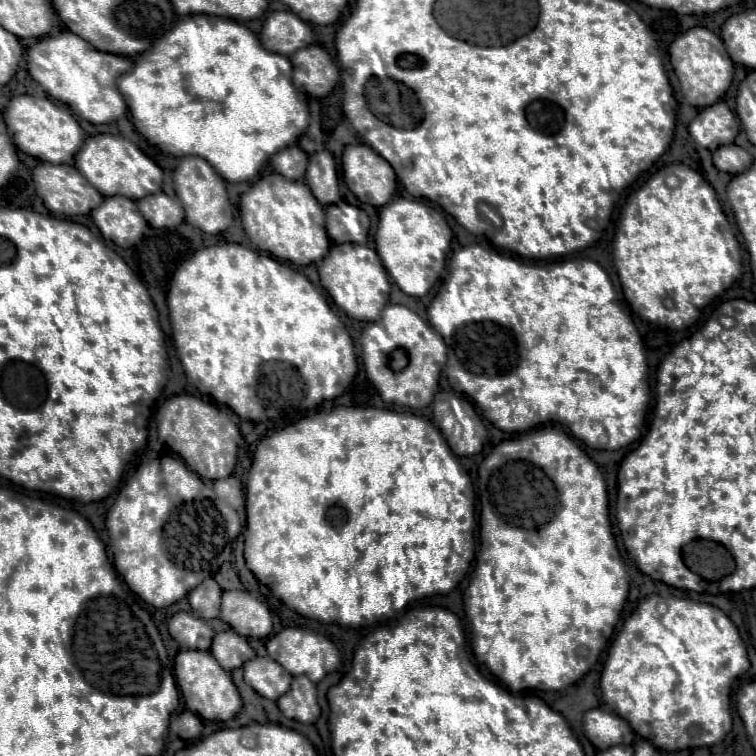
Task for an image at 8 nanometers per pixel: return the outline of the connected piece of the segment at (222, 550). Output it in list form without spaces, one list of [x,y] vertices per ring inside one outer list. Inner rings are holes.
[[[162,456],[141,463],[135,473],[126,480],[115,504],[109,508],[105,526],[109,532],[109,544],[113,550],[113,566],[123,576],[129,590],[155,608],[167,608],[185,598],[203,578],[213,576],[219,566],[229,560],[231,544],[241,532],[237,512],[227,506],[213,488],[203,482],[195,472],[188,470],[180,458]]]

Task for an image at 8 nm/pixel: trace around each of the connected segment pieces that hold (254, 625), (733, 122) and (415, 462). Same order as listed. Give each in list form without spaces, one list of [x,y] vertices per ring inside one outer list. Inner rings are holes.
[[[247,590],[223,592],[221,618],[245,638],[265,640],[273,630],[269,608]]]
[[[717,102],[713,106],[703,108],[689,124],[691,138],[707,150],[731,144],[737,132],[739,132],[739,122],[725,102]]]
[[[339,406],[329,412],[323,410],[313,416],[301,418],[299,422],[263,438],[255,450],[253,466],[249,470],[247,480],[245,504],[249,518],[249,534],[245,534],[247,568],[255,574],[255,578],[261,584],[269,586],[273,596],[277,596],[287,608],[295,610],[305,618],[319,622],[337,620],[347,626],[369,626],[377,620],[395,616],[395,612],[401,612],[401,608],[405,608],[407,604],[409,609],[410,604],[424,598],[424,606],[435,607],[435,595],[445,595],[457,589],[461,591],[463,599],[467,586],[462,581],[468,577],[467,575],[470,581],[476,561],[473,536],[474,503],[475,492],[469,474],[457,464],[439,428],[433,426],[429,420],[411,412],[393,412],[387,408]]]

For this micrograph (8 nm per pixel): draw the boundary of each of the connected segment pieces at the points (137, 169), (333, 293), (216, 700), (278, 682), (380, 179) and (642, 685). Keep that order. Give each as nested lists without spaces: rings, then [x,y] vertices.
[[[111,134],[89,136],[75,156],[75,166],[89,180],[89,184],[103,196],[125,196],[139,200],[145,198],[147,194],[159,192],[163,182],[161,168],[123,136]]]
[[[335,244],[327,258],[317,267],[320,283],[333,302],[349,316],[355,320],[367,320],[375,322],[381,318],[381,310],[385,308],[389,300],[389,276],[373,248],[361,246],[361,244]]]
[[[181,650],[175,656],[175,680],[187,710],[197,712],[203,720],[227,722],[233,720],[241,710],[241,696],[231,680],[231,674],[219,666],[219,662],[201,650]]]
[[[253,658],[249,662],[245,662],[243,666],[245,670],[245,682],[263,698],[269,700],[277,700],[279,696],[283,696],[289,690],[289,684],[293,680],[293,676],[289,672],[285,672],[275,660],[267,658]]]
[[[367,144],[345,146],[341,168],[347,188],[361,202],[383,206],[395,194],[397,178],[391,164]]]
[[[657,594],[649,596],[647,600],[643,600],[639,604],[639,608],[623,622],[621,632],[617,634],[617,638],[613,640],[609,654],[607,654],[607,662],[604,664],[603,674],[601,674],[601,690],[603,690],[603,700],[605,704],[619,714],[621,718],[625,718],[631,728],[647,738],[649,742],[653,742],[657,748],[661,750],[677,750],[677,748],[685,748],[685,746],[713,746],[717,742],[721,742],[725,738],[725,716],[729,714],[729,688],[733,684],[733,680],[749,670],[749,658],[745,652],[745,646],[741,642],[741,636],[735,628],[735,624],[727,618],[727,614],[723,610],[719,610],[717,606],[709,606],[703,602],[693,602],[689,598],[661,598]]]

